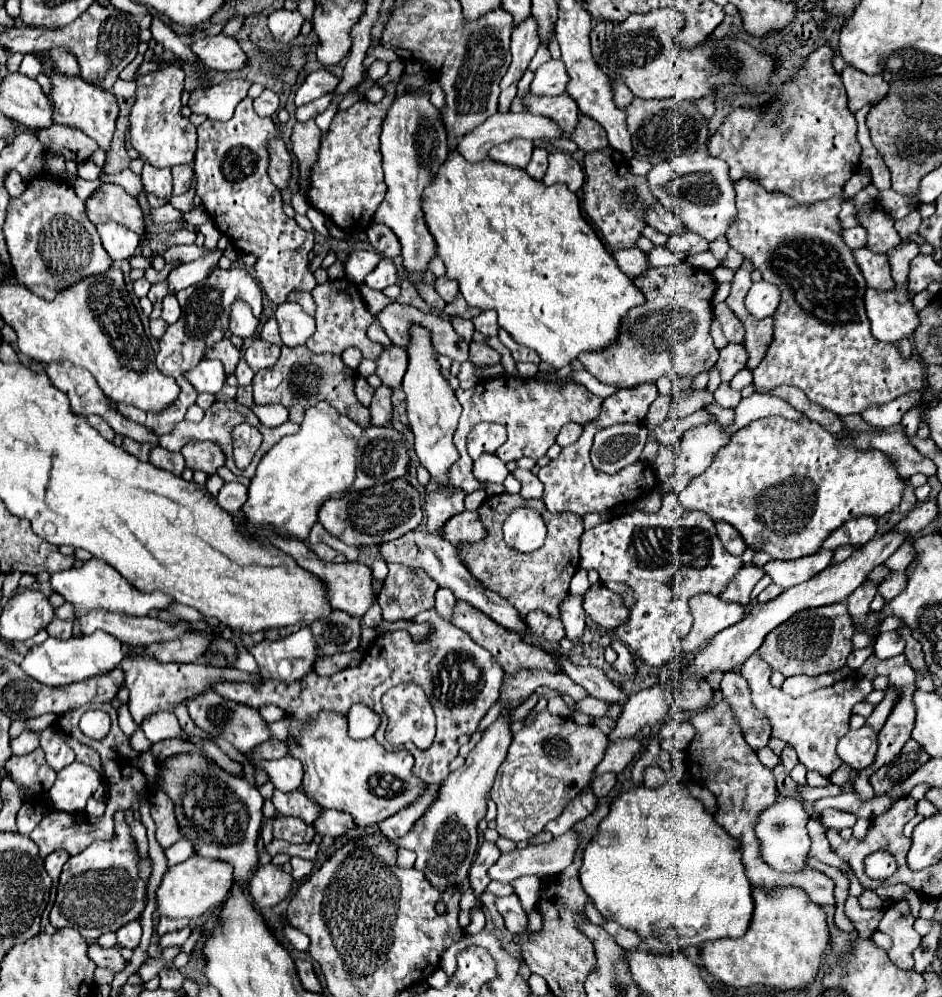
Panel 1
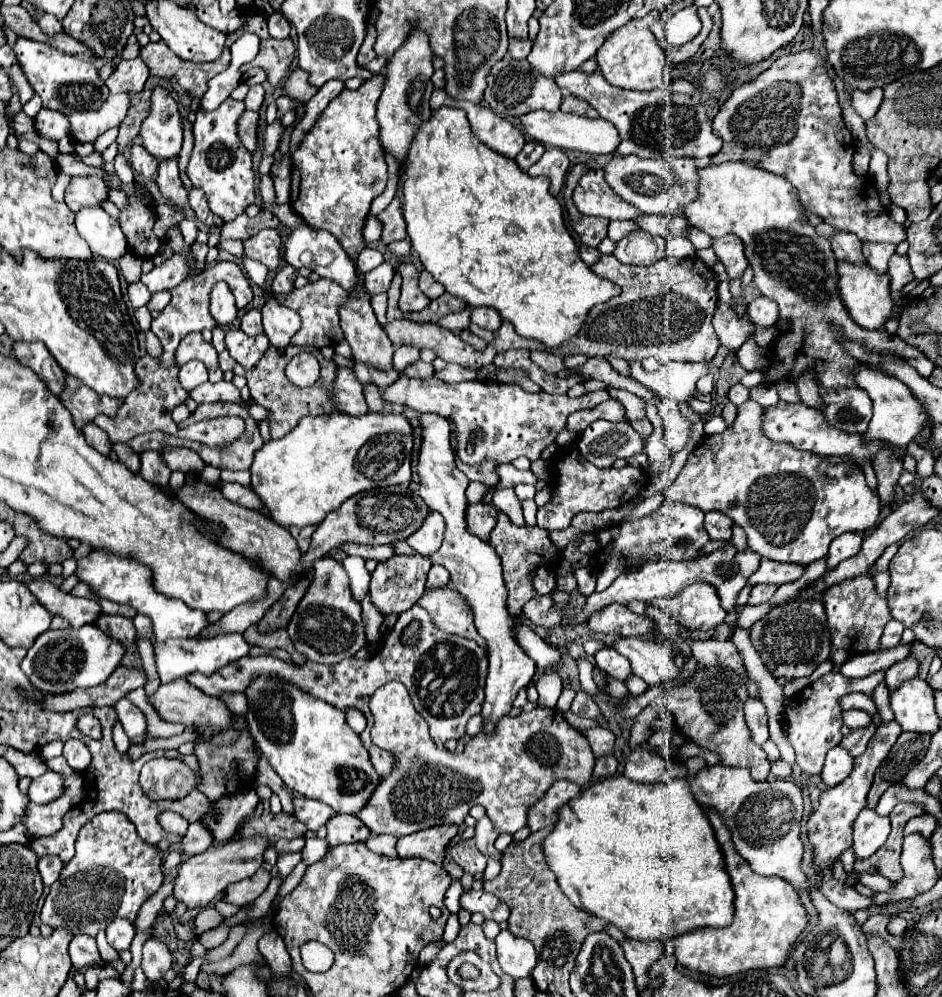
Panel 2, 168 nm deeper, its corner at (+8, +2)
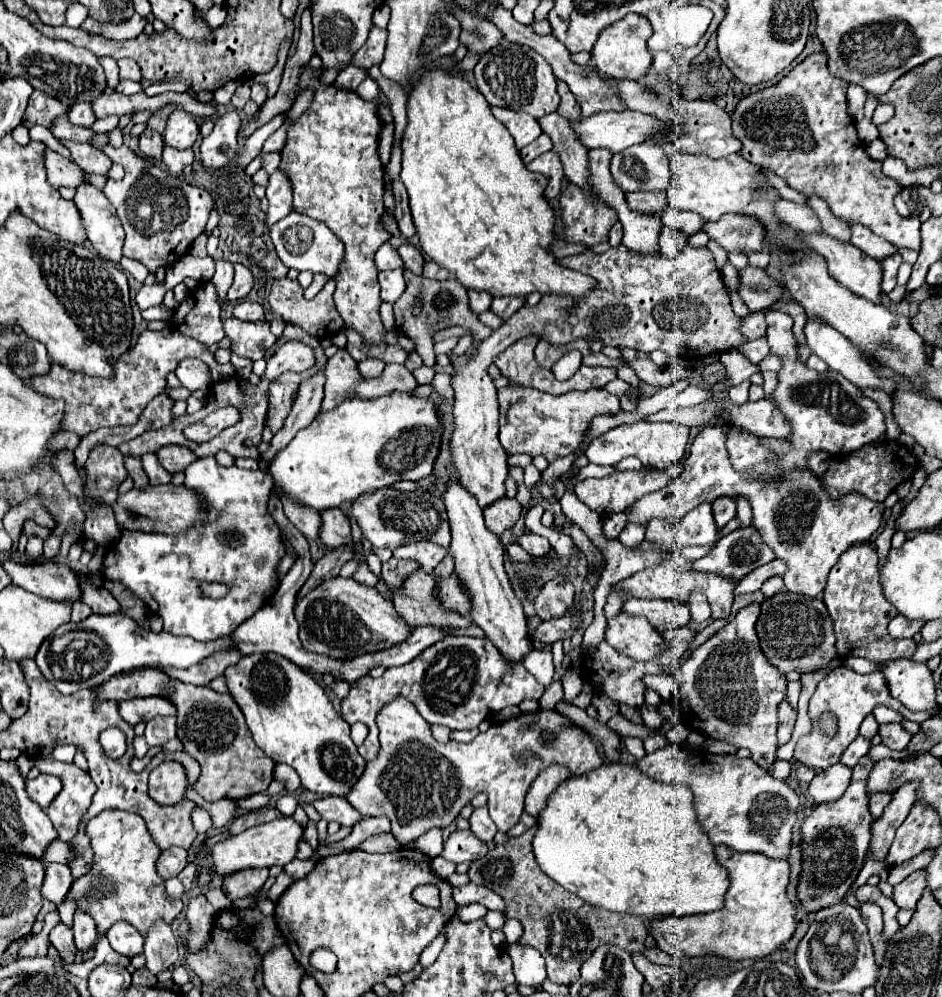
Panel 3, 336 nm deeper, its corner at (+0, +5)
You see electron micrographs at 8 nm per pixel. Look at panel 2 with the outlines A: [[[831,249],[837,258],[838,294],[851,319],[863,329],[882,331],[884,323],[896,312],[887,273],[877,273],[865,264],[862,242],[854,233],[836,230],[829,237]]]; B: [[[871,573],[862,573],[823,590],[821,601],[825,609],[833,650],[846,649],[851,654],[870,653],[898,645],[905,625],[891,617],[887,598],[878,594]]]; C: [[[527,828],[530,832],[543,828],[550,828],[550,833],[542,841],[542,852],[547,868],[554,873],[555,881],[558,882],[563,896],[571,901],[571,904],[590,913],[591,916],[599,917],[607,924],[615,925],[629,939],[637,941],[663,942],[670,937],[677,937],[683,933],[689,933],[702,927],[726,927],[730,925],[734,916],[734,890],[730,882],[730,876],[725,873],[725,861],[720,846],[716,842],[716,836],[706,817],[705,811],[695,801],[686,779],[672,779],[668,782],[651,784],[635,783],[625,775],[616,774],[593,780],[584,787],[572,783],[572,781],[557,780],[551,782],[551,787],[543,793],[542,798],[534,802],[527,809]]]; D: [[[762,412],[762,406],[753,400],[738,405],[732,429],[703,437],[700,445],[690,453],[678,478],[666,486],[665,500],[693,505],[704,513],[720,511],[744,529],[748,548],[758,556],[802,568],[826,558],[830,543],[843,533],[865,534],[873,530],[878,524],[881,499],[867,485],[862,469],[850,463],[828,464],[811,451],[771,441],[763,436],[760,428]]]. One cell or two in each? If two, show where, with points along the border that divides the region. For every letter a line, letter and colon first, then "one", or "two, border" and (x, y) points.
A: two, border (837, 260), (844, 259), (864, 264)
B: two, border (892, 619), (883, 627), (879, 638), (880, 648)
C: two, border (582, 787), (576, 796), (573, 796), (558, 810), (554, 823), (549, 827)
D: one

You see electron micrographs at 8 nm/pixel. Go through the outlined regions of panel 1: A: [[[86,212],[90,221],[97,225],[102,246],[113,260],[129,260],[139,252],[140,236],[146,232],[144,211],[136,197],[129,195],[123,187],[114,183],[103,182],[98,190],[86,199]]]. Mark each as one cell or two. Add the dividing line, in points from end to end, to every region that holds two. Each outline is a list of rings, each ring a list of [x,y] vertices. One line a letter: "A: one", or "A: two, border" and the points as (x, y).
A: two, border (97, 226), (109, 221), (119, 222), (139, 236)

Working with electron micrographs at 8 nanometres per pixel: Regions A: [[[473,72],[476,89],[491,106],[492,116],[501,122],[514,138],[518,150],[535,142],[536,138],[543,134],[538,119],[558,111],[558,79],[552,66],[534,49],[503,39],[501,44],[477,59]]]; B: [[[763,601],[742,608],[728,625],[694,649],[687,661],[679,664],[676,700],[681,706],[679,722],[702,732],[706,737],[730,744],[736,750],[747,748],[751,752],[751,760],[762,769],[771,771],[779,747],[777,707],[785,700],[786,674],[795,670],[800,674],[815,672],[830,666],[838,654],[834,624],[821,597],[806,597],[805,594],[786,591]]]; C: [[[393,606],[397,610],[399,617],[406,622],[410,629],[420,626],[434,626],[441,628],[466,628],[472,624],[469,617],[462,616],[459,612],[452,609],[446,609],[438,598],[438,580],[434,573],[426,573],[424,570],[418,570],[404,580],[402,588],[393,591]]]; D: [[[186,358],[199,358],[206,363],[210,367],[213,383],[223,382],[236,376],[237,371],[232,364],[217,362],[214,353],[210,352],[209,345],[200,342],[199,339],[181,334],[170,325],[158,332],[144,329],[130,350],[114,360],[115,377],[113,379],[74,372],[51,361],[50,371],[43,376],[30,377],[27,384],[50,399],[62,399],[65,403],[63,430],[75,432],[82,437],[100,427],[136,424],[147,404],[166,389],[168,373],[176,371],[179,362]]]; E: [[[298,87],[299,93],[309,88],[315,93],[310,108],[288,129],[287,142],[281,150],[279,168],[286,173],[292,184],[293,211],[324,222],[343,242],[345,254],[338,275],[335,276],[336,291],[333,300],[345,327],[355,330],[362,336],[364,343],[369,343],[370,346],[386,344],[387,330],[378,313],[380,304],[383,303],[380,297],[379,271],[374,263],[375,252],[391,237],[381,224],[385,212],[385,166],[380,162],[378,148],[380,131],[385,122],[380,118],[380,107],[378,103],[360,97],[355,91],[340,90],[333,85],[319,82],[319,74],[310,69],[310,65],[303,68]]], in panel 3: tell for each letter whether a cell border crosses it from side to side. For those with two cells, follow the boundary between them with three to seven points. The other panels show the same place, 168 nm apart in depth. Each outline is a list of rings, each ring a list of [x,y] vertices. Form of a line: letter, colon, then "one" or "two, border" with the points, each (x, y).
A: two, border (491, 107), (499, 106), (513, 111), (529, 113), (537, 119)
B: two, border (761, 604), (754, 627), (759, 648), (765, 658), (785, 675)
C: one
D: one
E: one

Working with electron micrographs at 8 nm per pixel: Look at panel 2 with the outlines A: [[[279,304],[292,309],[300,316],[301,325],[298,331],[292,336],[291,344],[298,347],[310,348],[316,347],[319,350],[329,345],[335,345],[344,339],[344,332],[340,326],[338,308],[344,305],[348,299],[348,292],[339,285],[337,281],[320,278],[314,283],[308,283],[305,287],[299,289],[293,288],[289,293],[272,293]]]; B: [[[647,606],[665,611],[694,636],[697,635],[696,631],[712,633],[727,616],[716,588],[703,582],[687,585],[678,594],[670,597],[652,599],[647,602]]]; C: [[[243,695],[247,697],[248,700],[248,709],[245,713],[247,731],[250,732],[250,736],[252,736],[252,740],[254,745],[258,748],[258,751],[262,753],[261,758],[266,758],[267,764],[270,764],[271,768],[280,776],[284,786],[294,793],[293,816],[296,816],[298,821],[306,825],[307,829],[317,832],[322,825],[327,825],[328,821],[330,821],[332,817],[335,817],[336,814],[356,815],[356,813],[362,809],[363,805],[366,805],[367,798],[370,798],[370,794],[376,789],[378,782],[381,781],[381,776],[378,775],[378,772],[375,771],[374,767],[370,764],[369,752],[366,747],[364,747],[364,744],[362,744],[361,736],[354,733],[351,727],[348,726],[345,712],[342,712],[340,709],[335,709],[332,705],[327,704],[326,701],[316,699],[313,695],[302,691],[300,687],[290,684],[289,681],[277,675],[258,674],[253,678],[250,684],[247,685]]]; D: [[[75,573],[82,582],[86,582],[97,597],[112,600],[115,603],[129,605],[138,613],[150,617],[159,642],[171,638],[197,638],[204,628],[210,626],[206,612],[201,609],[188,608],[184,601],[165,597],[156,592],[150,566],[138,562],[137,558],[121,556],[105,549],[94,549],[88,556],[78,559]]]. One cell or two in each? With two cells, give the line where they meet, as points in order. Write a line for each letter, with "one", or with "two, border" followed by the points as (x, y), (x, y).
A: one
B: one
C: two, border (294, 795), (298, 794), (315, 800), (322, 800), (337, 813)
D: one

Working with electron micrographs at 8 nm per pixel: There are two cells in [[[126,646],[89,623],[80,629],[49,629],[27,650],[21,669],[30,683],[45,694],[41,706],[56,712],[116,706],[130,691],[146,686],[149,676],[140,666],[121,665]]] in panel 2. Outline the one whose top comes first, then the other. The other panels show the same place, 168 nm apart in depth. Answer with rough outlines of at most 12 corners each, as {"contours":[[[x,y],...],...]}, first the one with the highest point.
{"contours":[[[93,623],[49,629],[21,669],[42,694],[106,682],[126,646]],[[124,666],[101,685],[62,696],[45,694],[41,706],[56,712],[116,706],[146,686],[140,666]]]}

